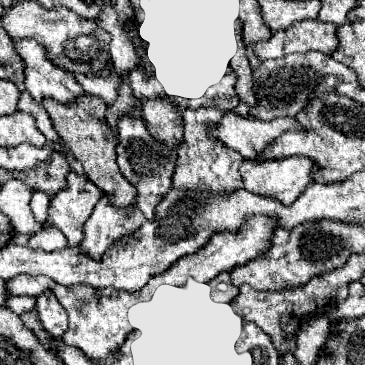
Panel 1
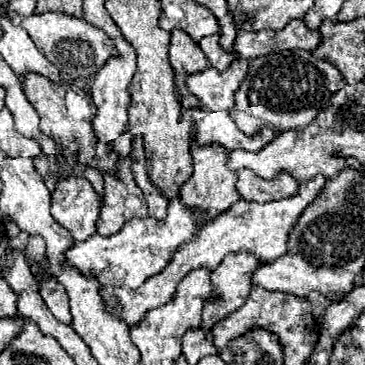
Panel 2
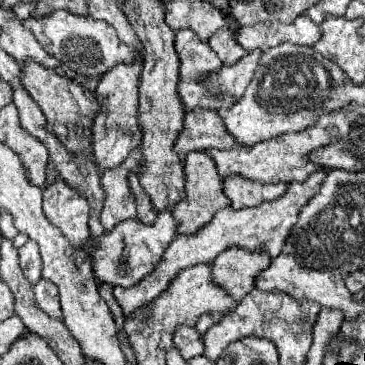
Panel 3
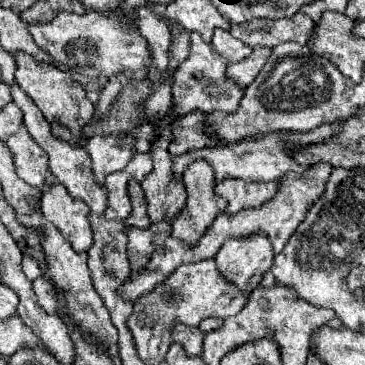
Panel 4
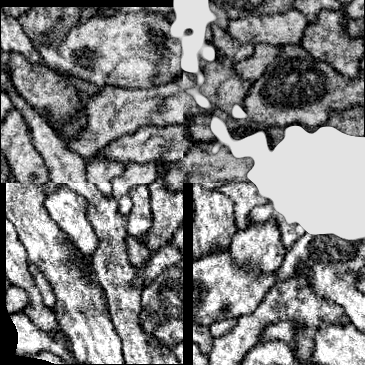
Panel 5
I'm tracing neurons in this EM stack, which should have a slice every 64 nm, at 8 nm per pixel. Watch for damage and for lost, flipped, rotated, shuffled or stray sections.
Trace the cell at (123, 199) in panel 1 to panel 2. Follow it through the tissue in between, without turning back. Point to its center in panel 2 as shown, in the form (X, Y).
(77, 138)

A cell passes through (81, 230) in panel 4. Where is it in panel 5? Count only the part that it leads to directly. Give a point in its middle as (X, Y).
(68, 210)

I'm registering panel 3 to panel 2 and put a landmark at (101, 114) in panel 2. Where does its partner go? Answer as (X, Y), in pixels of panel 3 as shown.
(107, 112)

